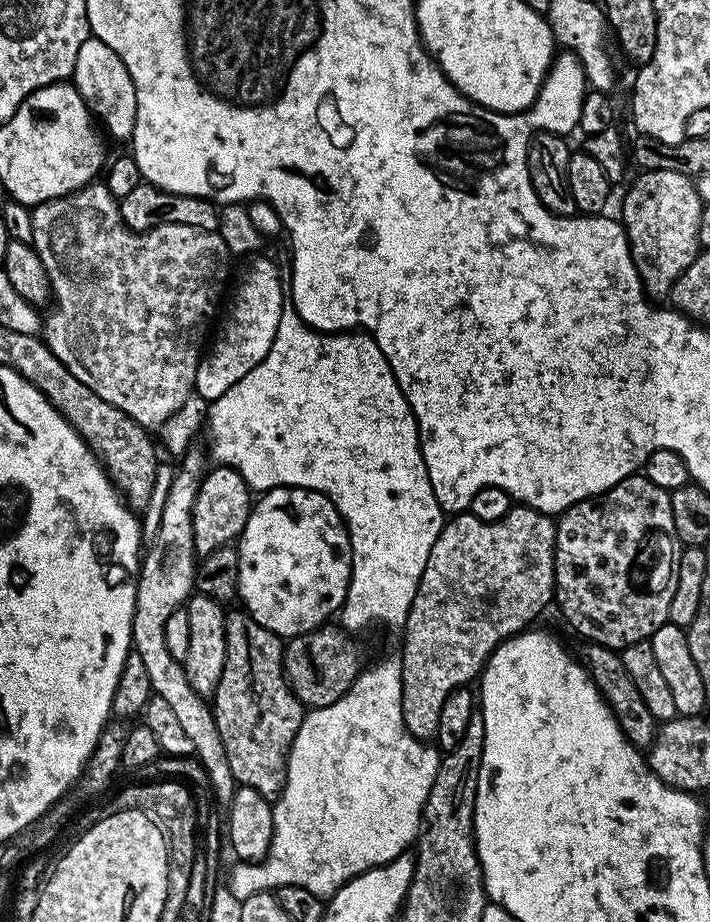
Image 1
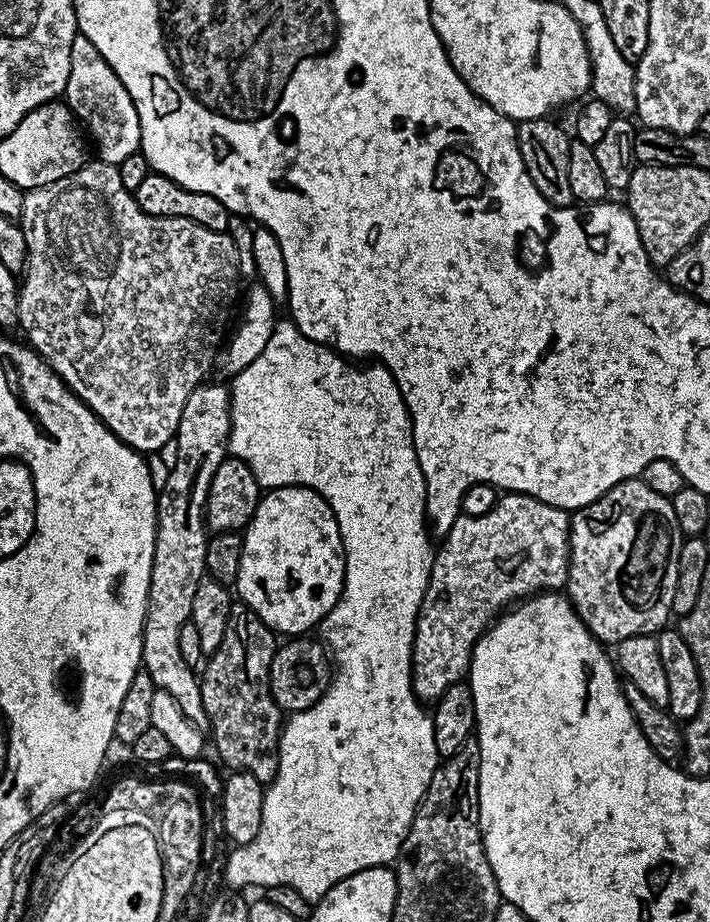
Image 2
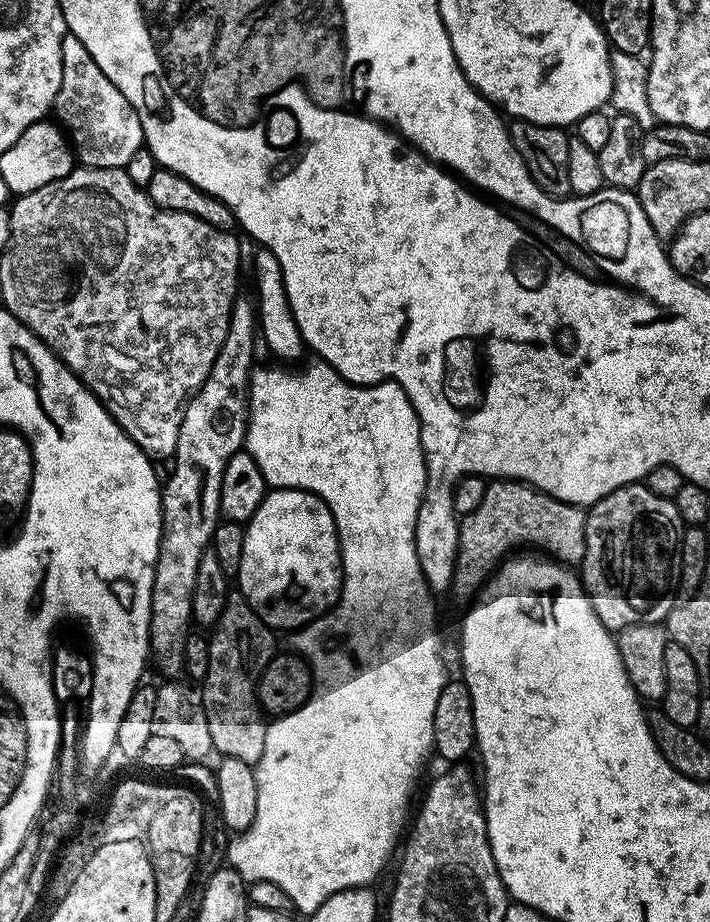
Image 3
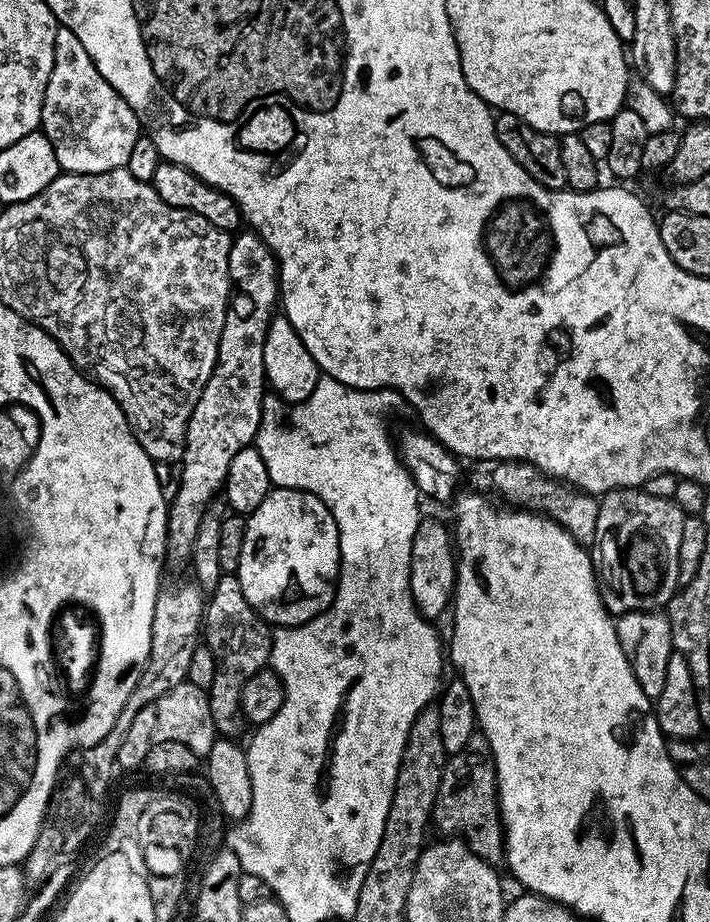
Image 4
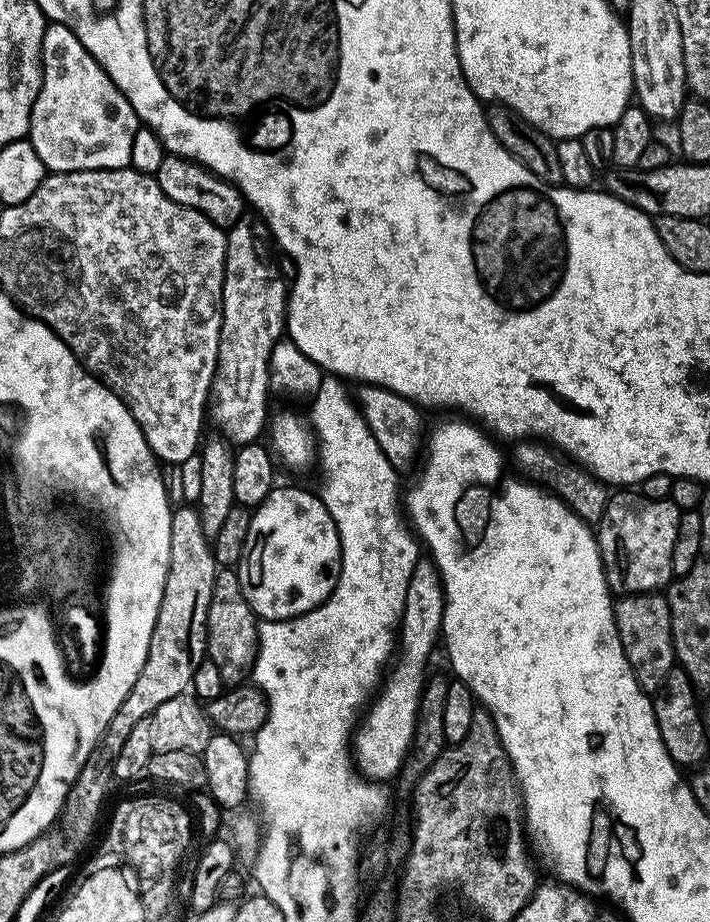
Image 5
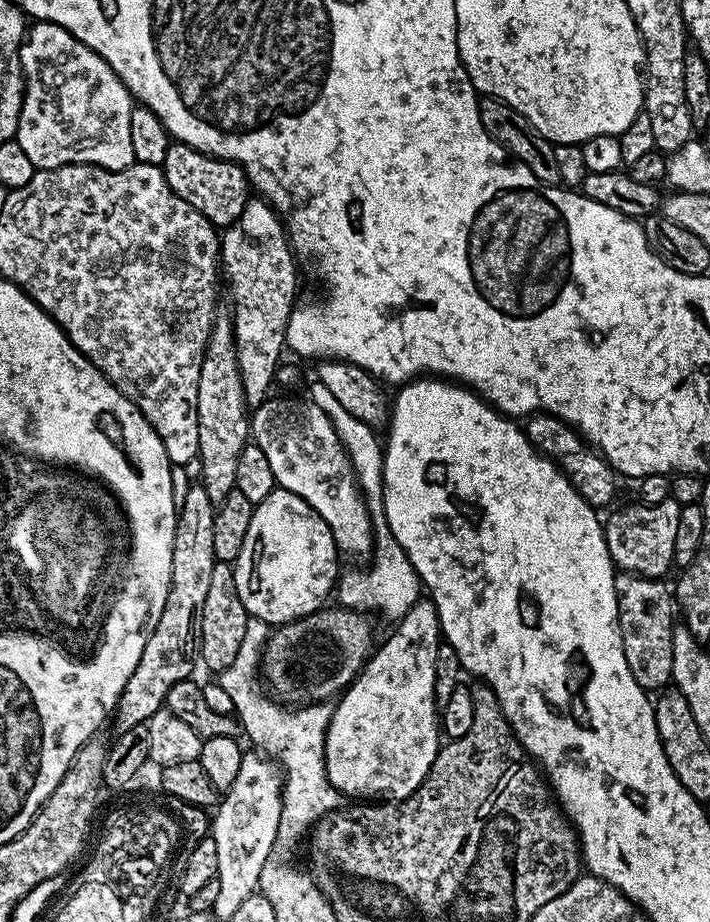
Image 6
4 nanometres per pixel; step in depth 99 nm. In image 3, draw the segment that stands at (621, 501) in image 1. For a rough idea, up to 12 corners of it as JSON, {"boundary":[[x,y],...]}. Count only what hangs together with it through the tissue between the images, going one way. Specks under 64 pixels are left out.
{"boundary":[[643,483],[584,518],[580,583],[610,630],[659,624],[680,515]]}

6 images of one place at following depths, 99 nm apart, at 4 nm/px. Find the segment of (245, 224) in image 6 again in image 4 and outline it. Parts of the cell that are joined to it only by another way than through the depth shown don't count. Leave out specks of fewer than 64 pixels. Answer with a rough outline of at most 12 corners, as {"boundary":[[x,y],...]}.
{"boundary":[[232,236],[218,358],[190,414],[166,560],[191,561],[234,454],[255,441],[278,261]]}

